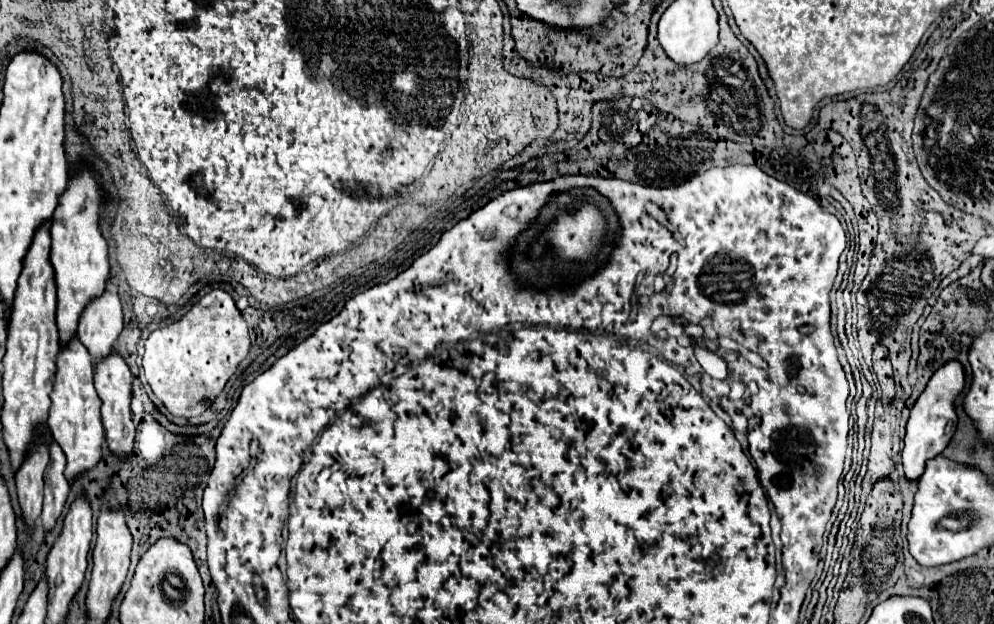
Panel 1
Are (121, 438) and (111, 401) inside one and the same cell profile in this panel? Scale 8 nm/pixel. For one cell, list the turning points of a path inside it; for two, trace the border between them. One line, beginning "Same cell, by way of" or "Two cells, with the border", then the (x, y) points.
Same cell, by way of (111, 418), (108, 410)

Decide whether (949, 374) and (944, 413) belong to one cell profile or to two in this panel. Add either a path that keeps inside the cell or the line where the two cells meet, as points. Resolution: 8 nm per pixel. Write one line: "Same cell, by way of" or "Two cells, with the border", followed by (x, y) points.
Same cell, by way of (946, 394)

